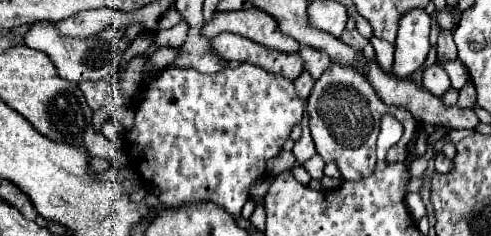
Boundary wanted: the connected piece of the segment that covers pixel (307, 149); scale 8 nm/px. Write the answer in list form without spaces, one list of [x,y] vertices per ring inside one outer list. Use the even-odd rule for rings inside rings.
[[[305,102],[305,112],[301,122],[301,140],[299,140],[299,142],[295,142],[295,148],[293,148],[293,154],[295,154],[295,158],[297,158],[297,162],[299,162],[299,164],[303,164],[305,160],[309,160],[311,156],[315,156],[315,146],[313,146],[313,140],[311,140],[309,115],[307,114],[306,105],[307,102]]]

